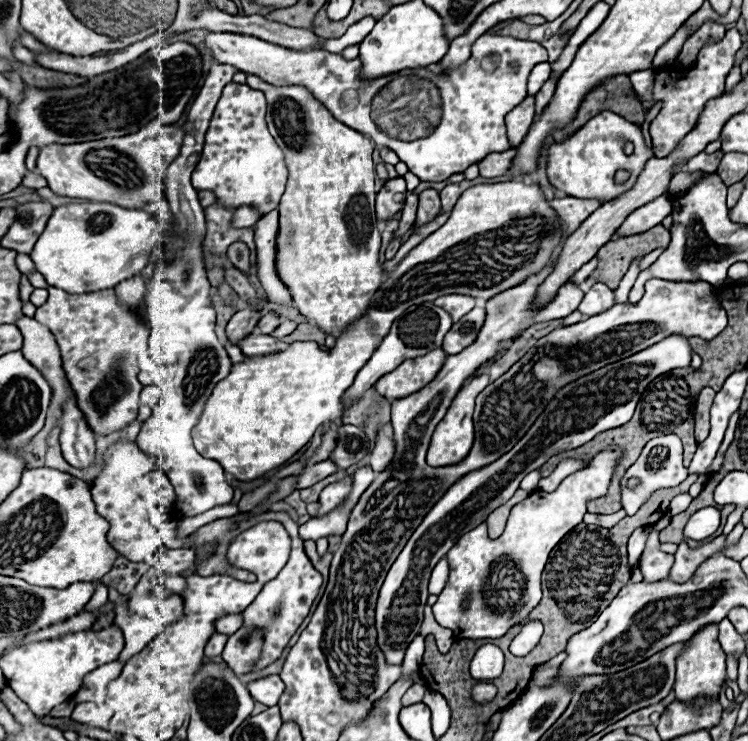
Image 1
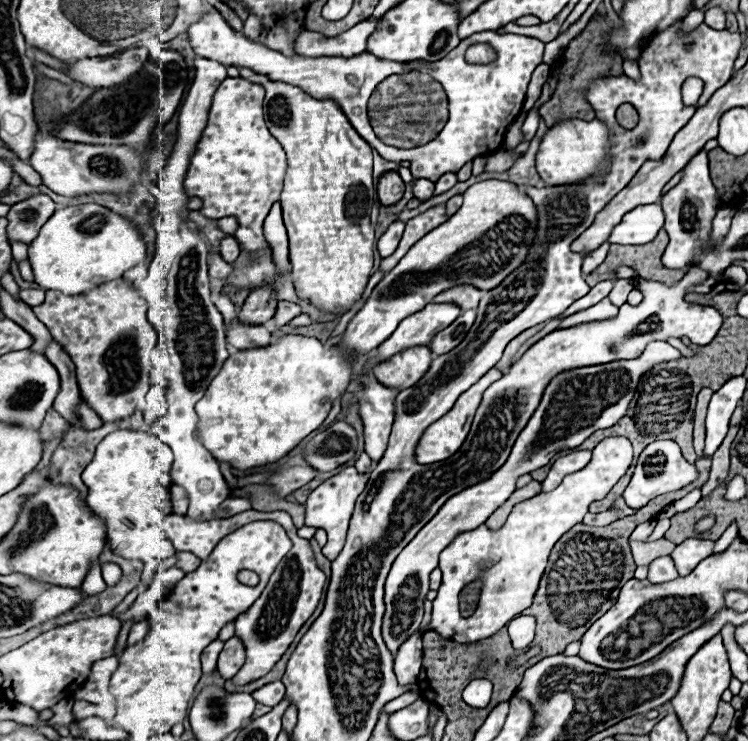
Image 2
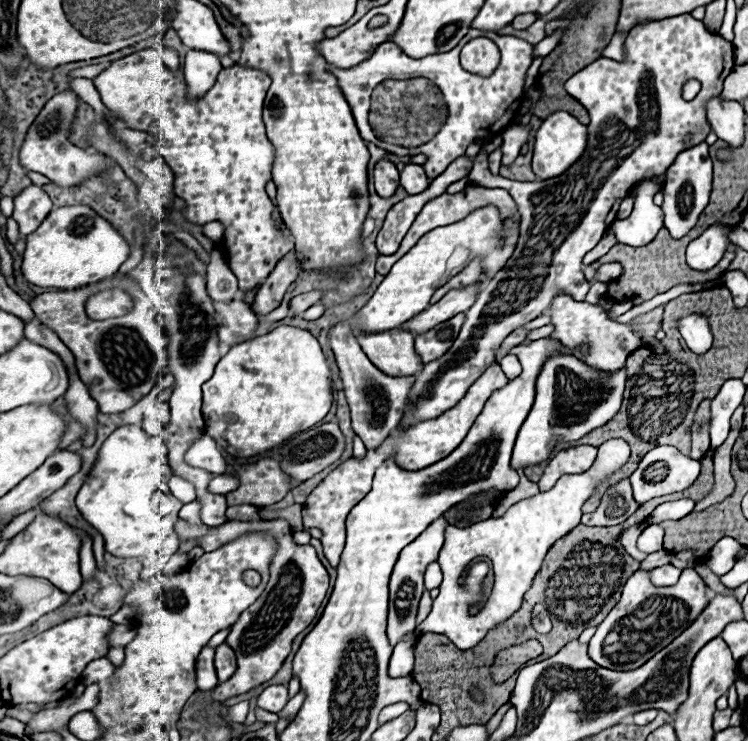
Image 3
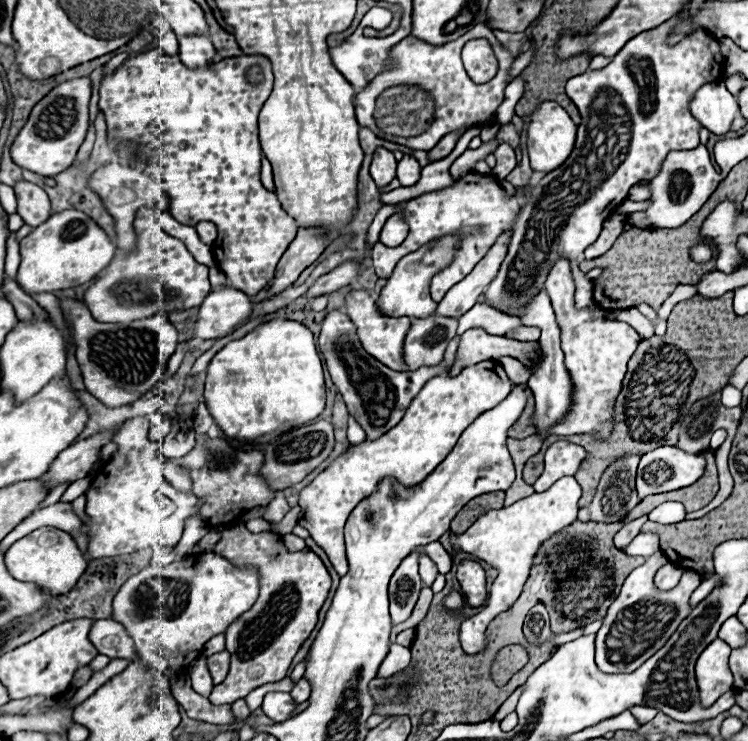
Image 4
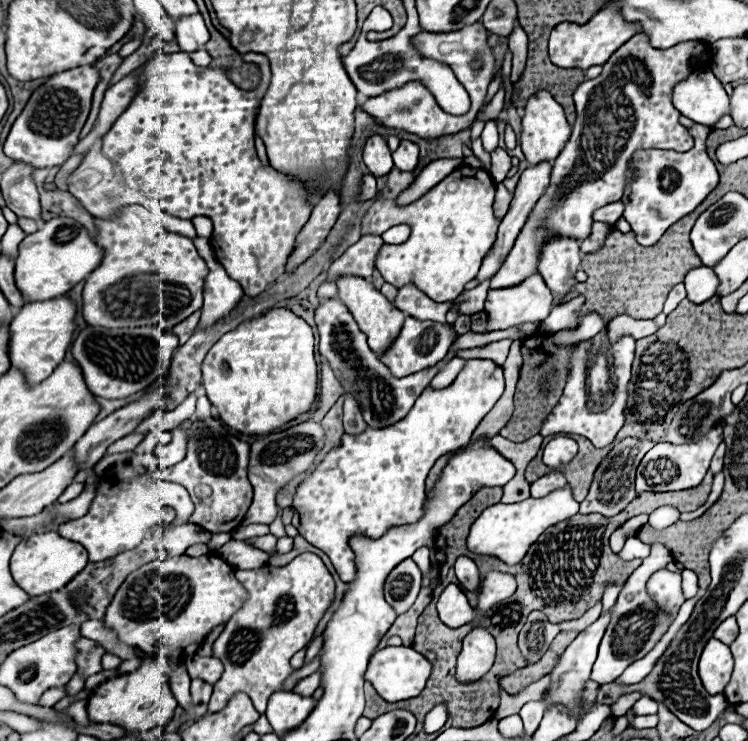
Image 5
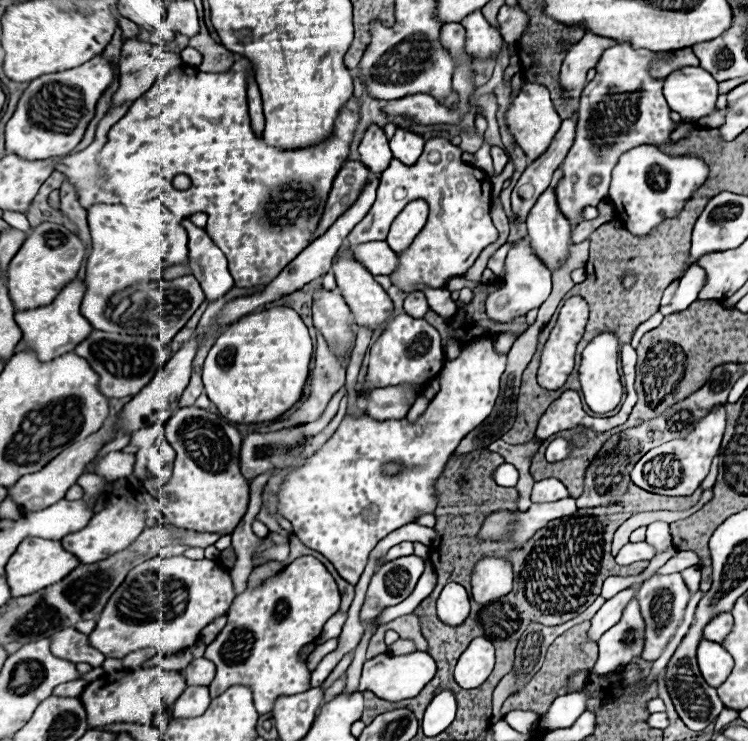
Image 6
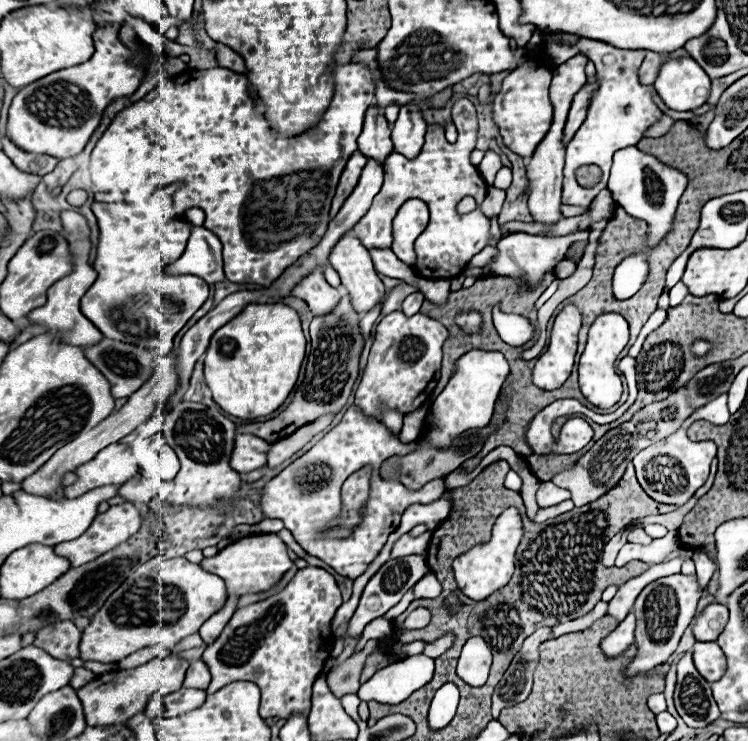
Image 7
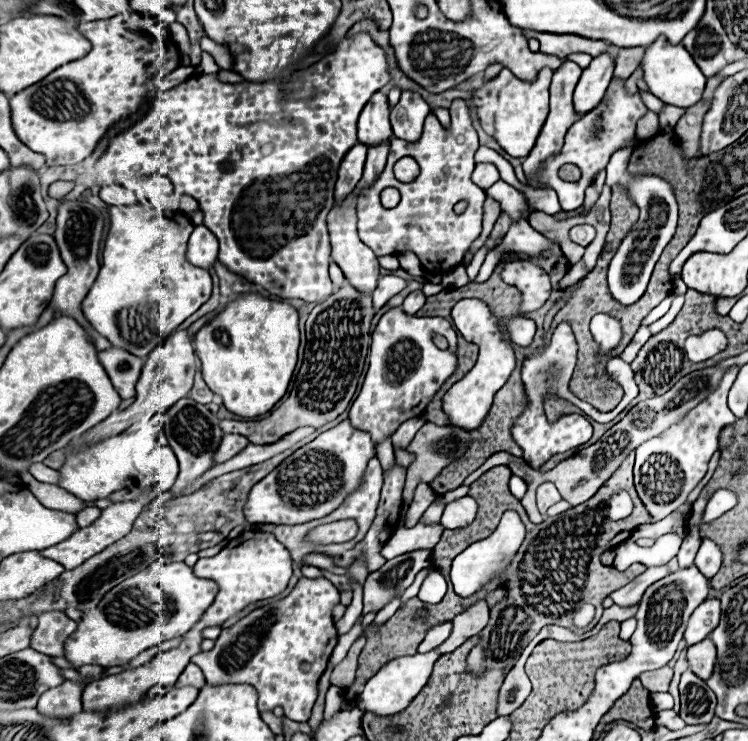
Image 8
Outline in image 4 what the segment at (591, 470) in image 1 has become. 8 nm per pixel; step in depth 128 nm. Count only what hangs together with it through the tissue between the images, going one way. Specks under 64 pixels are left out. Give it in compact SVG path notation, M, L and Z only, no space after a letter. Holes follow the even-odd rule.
M564 476L564 478L556 480L546 492L536 492L532 496L526 496L526 498L514 502L508 508L486 512L484 516L480 516L474 522L474 524L482 526L478 532L468 534L468 530L466 530L460 536L456 536L452 532L452 542L442 542L442 546L448 550L450 556L456 556L458 550L466 552L466 554L474 554L498 570L496 584L492 586L482 612L464 620L460 626L460 644L466 654L476 654L486 648L486 634L484 632L486 632L488 622L494 616L498 616L500 612L506 612L508 608L512 608L512 604L518 600L518 596L524 588L524 582L528 580L532 560L534 560L538 548L542 546L542 542L552 538L556 532L560 532L562 528L570 526L572 522L578 520L580 496L582 496L582 490L580 490L576 478Z

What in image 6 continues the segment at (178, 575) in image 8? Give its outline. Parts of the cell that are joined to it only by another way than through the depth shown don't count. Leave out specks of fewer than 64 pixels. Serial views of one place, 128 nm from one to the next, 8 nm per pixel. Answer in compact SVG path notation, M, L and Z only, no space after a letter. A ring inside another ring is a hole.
M186 556L154 558L128 572L88 638L106 658L124 658L140 648L176 654L190 648L204 626L224 616L234 598L232 578L216 560L190 560Z

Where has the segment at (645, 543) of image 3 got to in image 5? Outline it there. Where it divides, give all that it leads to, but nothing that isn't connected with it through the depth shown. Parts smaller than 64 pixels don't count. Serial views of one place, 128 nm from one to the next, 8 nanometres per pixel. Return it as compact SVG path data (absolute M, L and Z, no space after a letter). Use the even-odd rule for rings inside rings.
M628 538L624 548L618 552L622 560L634 560L634 558L646 558L650 554L650 544L640 542L638 538Z

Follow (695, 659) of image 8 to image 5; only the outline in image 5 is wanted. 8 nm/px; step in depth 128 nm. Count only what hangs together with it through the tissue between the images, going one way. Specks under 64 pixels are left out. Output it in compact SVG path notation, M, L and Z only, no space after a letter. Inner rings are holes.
M712 638L700 656L700 680L712 696L724 692L732 674L732 654L726 644Z

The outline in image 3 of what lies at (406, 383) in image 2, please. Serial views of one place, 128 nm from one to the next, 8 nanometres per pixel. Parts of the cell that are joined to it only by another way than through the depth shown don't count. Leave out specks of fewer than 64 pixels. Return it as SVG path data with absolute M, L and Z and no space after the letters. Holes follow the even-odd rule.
M400 328L372 336L360 334L358 342L372 364L388 376L414 376L424 368L420 356L414 350L414 336Z

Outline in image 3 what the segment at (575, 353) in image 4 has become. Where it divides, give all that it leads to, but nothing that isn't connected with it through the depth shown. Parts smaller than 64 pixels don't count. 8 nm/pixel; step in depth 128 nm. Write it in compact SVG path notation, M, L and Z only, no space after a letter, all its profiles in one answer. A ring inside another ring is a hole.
M556 296L556 300L550 306L552 314L552 324L556 326L554 336L562 342L568 344L570 348L576 348L580 344L588 344L586 354L576 354L582 362L596 366L604 372L616 372L624 366L626 358L630 352L634 352L638 346L642 346L642 340L630 330L628 324L618 324L610 318L606 318L604 310L596 304L586 304L586 302L576 302L570 296Z

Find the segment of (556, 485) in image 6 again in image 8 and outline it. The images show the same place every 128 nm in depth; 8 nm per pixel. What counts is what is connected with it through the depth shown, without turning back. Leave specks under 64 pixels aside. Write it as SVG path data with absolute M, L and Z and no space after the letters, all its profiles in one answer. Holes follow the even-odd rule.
M544 482L536 490L536 500L538 500L538 510L544 514L550 506L554 506L556 502L560 502L562 496L560 496L560 492L556 490L556 486L552 482Z

